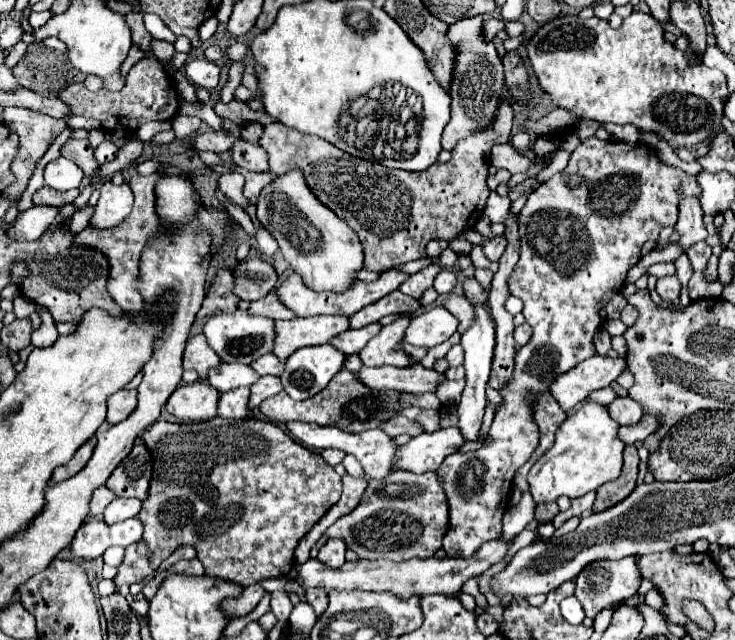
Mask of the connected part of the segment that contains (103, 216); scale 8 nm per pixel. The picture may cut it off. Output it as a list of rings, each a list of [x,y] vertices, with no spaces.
[[[104,182],[100,188],[102,196],[98,206],[90,216],[90,226],[94,228],[112,228],[124,220],[124,216],[132,210],[132,190],[126,184],[114,186],[112,182]]]

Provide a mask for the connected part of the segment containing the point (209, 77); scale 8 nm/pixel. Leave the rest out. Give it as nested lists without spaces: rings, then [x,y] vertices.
[[[190,58],[184,66],[184,74],[194,86],[212,90],[218,84],[220,68],[214,62],[206,60],[206,58]]]

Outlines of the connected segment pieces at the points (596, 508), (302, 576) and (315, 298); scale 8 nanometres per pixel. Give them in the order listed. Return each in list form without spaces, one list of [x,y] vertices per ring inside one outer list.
[[[636,446],[624,448],[624,466],[618,480],[604,484],[596,494],[596,502],[592,506],[592,512],[604,512],[612,508],[616,502],[628,498],[632,490],[636,488],[636,476],[638,476],[638,452]]]
[[[502,538],[492,540],[484,544],[474,556],[470,558],[412,558],[408,562],[392,562],[392,560],[352,560],[344,562],[340,568],[328,568],[316,558],[306,560],[298,568],[298,584],[308,588],[322,588],[326,592],[330,590],[370,590],[370,592],[392,592],[394,596],[400,596],[400,600],[408,600],[408,596],[426,596],[426,594],[444,594],[444,596],[456,596],[462,588],[462,584],[468,578],[480,576],[484,570],[488,570],[492,564],[500,562],[508,552],[510,542],[504,542]]]
[[[386,270],[380,280],[376,282],[356,282],[352,290],[344,292],[344,294],[336,294],[336,292],[314,292],[310,288],[304,286],[304,282],[300,280],[298,274],[290,274],[282,284],[280,288],[276,290],[276,294],[280,296],[280,302],[284,306],[288,306],[288,310],[296,312],[296,316],[318,316],[318,314],[340,314],[340,316],[352,316],[354,312],[358,312],[360,308],[380,300],[382,296],[398,290],[398,286],[408,278],[408,274],[402,274],[402,272],[394,272],[394,270]]]

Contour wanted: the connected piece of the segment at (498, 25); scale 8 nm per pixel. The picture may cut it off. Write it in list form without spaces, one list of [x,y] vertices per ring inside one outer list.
[[[484,18],[484,36],[488,36],[488,40],[492,40],[496,36],[498,30],[504,28],[504,22],[502,20],[496,20],[496,18]]]

